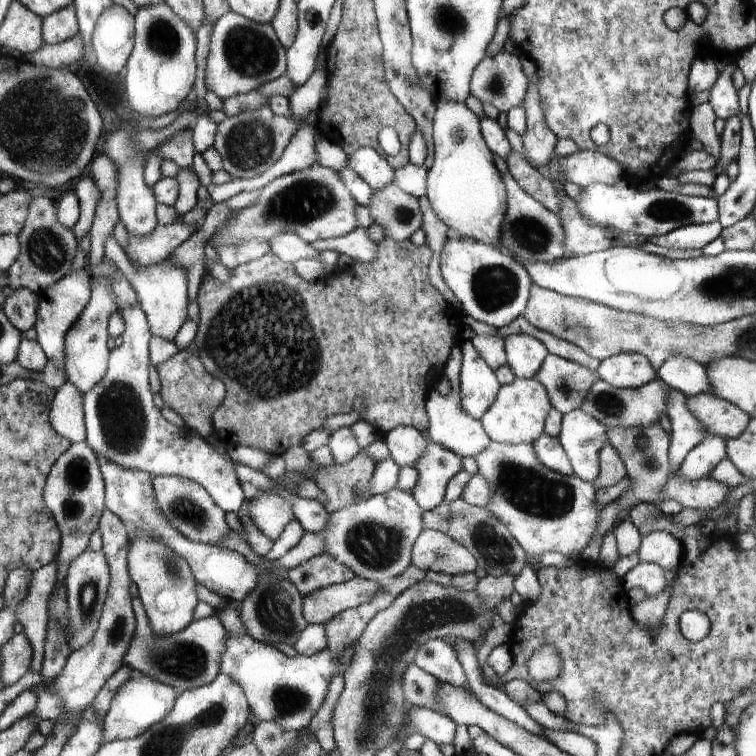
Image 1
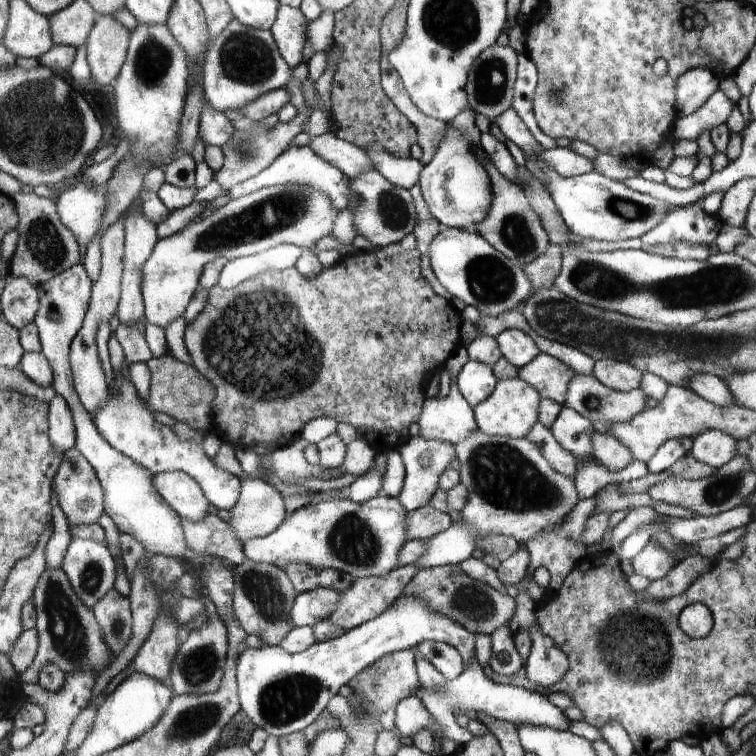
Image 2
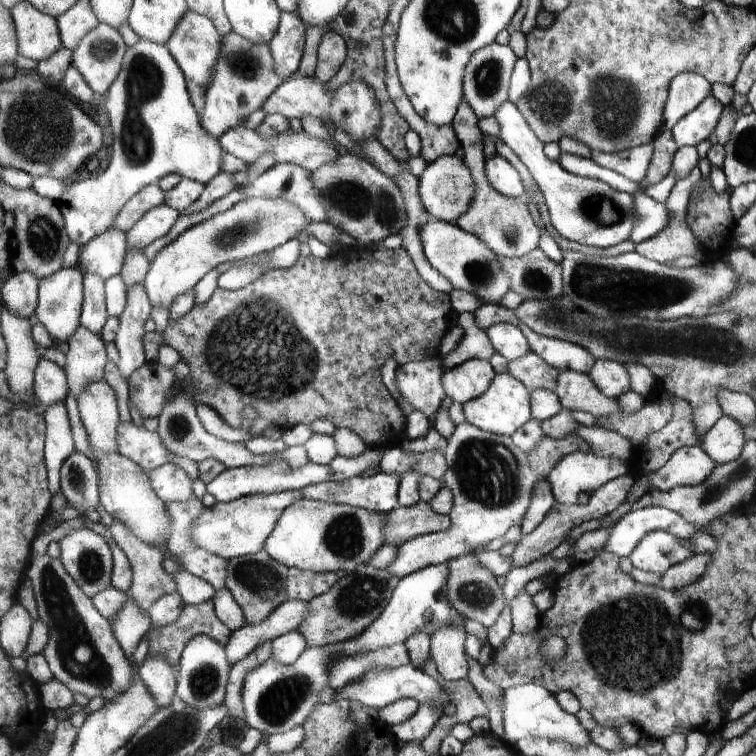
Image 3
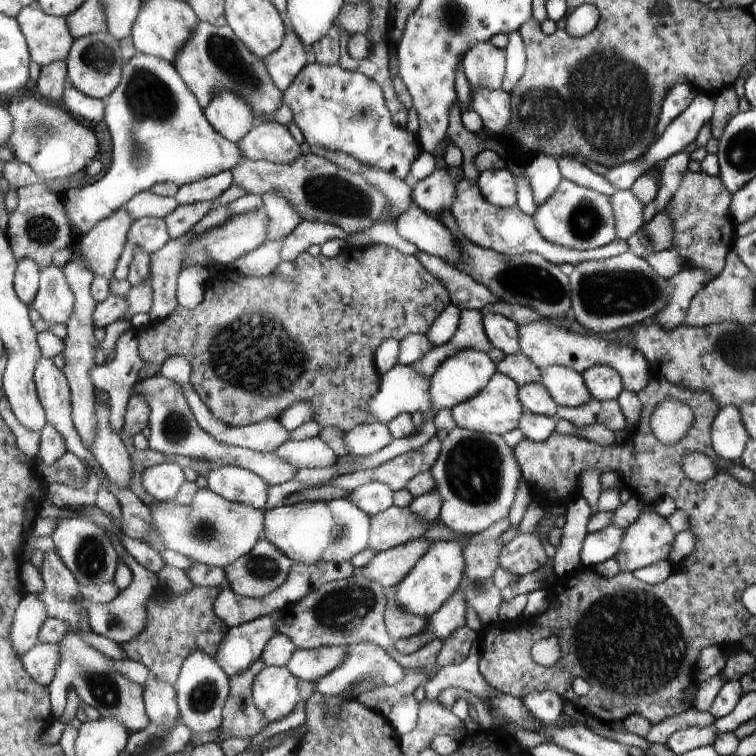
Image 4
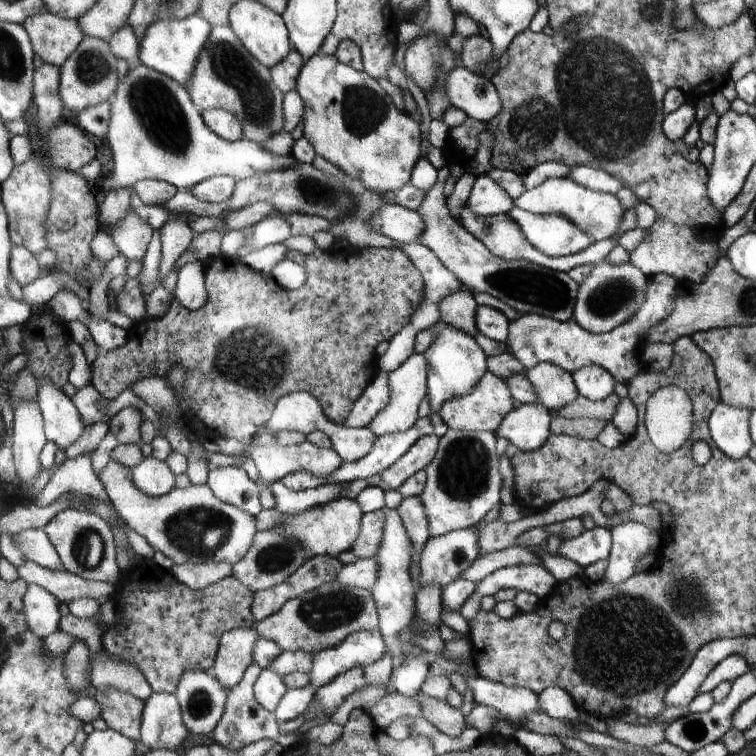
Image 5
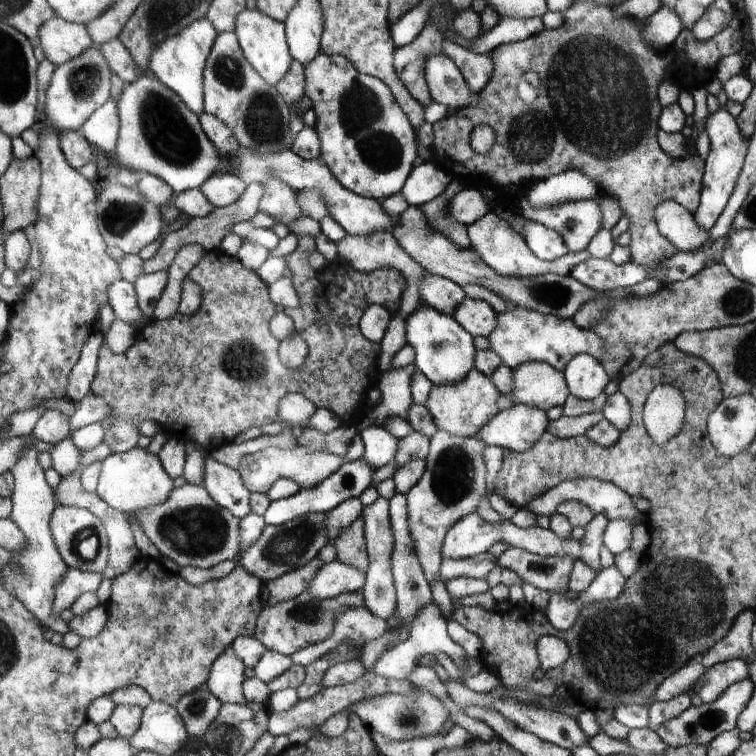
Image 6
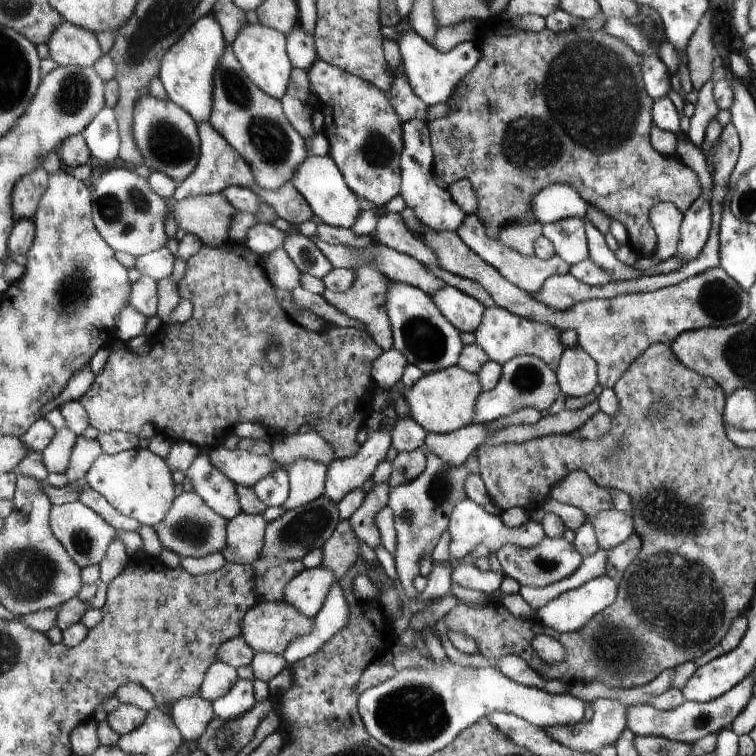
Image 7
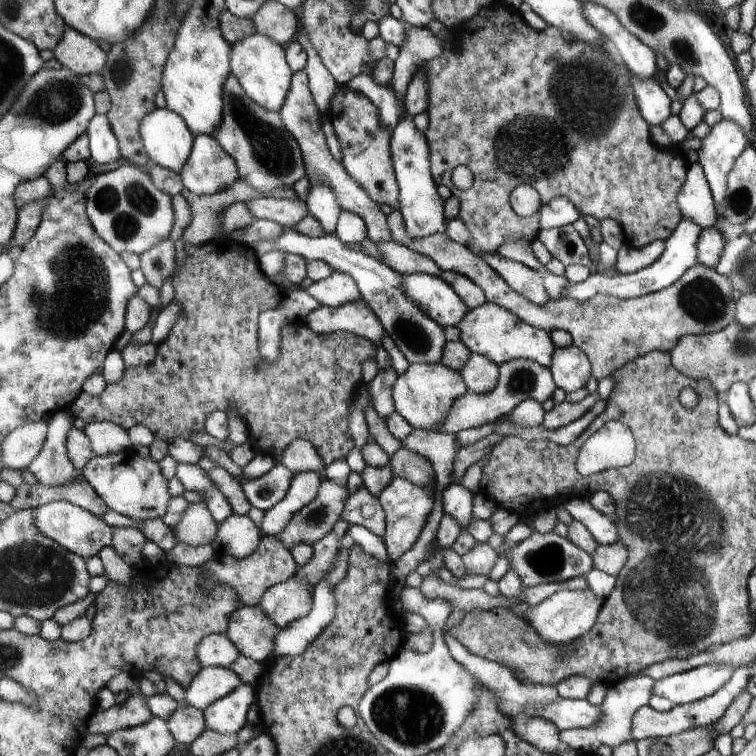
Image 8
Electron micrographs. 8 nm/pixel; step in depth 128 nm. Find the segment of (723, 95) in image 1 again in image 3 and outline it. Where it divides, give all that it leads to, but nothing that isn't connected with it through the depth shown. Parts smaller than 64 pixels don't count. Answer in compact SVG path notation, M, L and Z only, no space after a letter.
M714 96L705 98L692 112L686 113L671 128L674 142L679 147L698 146L715 130L724 109L725 106Z

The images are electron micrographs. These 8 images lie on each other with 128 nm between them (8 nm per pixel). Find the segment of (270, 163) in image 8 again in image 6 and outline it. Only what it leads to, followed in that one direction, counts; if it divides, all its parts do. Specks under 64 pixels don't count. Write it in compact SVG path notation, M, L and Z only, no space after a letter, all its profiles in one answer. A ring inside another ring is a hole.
M234 32L218 33L204 65L203 110L226 123L241 147L257 153L263 150L290 149L295 135L290 131L290 110L287 102L252 65L239 45ZM271 179L262 184L265 186L259 200L259 210L262 213L287 226L294 220L304 217L304 210L300 208L293 188L278 179Z

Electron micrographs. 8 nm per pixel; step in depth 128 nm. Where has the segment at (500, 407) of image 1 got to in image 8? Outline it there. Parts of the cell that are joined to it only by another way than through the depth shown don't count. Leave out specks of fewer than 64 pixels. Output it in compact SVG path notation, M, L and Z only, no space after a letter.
M442 362L409 365L408 370L397 377L392 389L396 411L411 423L413 429L438 431L445 426L453 403L468 392L468 386L459 371L444 366Z

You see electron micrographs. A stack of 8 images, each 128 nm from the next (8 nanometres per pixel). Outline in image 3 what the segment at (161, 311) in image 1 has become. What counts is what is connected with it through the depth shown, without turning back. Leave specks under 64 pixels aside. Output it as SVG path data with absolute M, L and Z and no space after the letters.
M247 194L244 200L237 202L231 209L192 225L156 255L145 282L153 306L171 310L181 295L192 291L198 281L221 262L240 261L268 253L298 236L308 223L304 211L288 199Z

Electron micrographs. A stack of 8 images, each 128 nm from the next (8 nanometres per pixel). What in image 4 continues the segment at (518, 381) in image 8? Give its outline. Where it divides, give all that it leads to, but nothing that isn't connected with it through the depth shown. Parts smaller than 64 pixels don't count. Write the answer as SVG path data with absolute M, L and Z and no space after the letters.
M552 365L542 370L540 384L546 387L558 406L579 407L594 400L583 375L570 367Z

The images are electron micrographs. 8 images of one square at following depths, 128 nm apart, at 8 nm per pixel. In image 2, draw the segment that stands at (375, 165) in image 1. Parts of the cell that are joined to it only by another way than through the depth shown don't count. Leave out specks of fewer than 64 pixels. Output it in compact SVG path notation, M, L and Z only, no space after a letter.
M330 132L314 137L308 146L350 179L357 179L375 168L374 161L363 148L343 141Z

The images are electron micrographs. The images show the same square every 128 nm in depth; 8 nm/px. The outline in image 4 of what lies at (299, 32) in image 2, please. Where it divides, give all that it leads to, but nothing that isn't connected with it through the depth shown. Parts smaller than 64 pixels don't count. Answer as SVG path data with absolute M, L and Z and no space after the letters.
M287 27L283 44L262 61L275 85L281 91L286 90L307 66L305 46L292 28Z

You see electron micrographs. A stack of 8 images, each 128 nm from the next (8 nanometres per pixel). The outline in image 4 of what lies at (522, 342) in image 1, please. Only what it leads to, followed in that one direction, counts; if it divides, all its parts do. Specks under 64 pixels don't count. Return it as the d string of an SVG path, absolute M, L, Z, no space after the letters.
M485 313L483 327L493 346L505 355L520 352L519 327L512 319L496 313Z

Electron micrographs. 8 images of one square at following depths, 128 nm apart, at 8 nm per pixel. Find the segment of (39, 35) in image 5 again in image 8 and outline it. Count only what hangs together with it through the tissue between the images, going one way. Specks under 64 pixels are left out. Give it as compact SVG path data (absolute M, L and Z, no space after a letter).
M70 26L54 53L64 68L72 69L81 77L102 73L110 58L95 38Z

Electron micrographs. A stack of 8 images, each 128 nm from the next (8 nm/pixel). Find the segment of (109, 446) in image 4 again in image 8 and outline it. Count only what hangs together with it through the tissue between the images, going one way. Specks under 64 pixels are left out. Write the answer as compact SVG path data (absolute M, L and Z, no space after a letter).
M191 502L173 528L176 540L197 547L210 545L215 540L219 525L209 511L212 504Z

